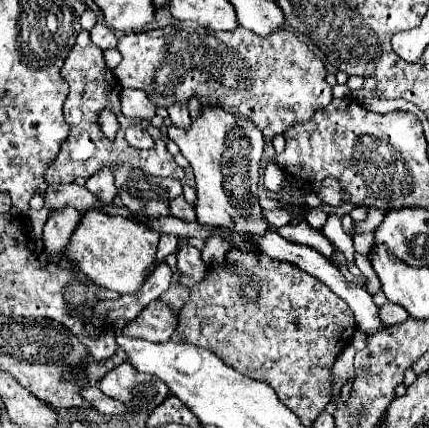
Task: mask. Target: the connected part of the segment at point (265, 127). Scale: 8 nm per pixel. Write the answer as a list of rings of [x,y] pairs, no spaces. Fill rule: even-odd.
[[[180,21],[180,27],[168,25],[146,33],[128,33],[118,41],[118,51],[122,53],[122,61],[114,69],[114,75],[122,87],[146,91],[156,107],[168,109],[174,103],[188,103],[196,97],[200,105],[212,105],[242,115],[262,131],[268,145],[276,133],[284,133],[294,123],[310,121],[318,109],[332,101],[332,87],[326,83],[322,61],[294,33],[284,29],[272,37],[256,37],[256,33],[244,27],[234,31],[210,31],[192,21]]]

